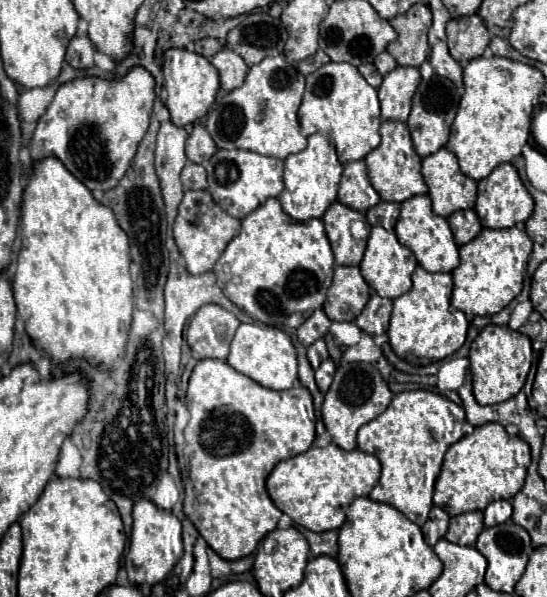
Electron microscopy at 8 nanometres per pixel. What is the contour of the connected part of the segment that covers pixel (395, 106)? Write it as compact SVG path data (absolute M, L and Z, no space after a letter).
M396 67L388 75L378 89L382 121L396 119L406 121L410 113L410 103L420 85L420 71L416 67Z

